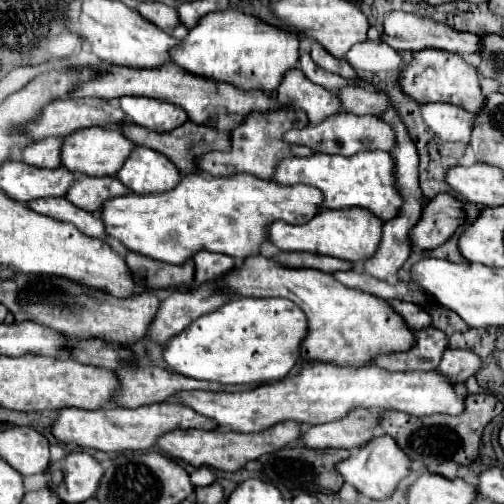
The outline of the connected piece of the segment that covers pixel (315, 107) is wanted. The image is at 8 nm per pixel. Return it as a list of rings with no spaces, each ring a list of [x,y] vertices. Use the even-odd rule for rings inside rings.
[[[299,68],[289,70],[275,92],[277,100],[307,112],[311,124],[321,124],[325,118],[341,112],[337,92],[313,84]]]

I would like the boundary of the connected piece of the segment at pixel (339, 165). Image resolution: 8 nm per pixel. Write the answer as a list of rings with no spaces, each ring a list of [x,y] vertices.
[[[367,150],[351,158],[313,154],[309,158],[285,158],[279,162],[275,180],[279,184],[309,184],[325,194],[323,208],[367,208],[381,220],[391,220],[399,214],[403,198],[395,184],[395,160],[389,152]]]

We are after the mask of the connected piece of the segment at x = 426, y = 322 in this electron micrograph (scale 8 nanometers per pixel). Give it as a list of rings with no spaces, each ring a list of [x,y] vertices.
[[[393,300],[391,302],[395,306],[395,310],[405,318],[407,326],[411,330],[421,330],[421,328],[429,328],[431,326],[431,316],[425,308],[421,308],[419,304],[413,302],[403,302],[403,300]]]

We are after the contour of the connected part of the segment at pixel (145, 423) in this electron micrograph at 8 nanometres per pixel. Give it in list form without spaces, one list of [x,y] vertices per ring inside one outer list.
[[[163,402],[153,406],[141,406],[141,408],[123,408],[123,406],[101,408],[101,410],[63,408],[59,410],[59,418],[53,424],[53,436],[65,444],[77,444],[81,448],[95,448],[103,452],[123,452],[123,450],[149,450],[157,444],[159,436],[177,428],[215,430],[219,426],[211,418],[201,416],[193,408],[177,404],[177,402]]]

